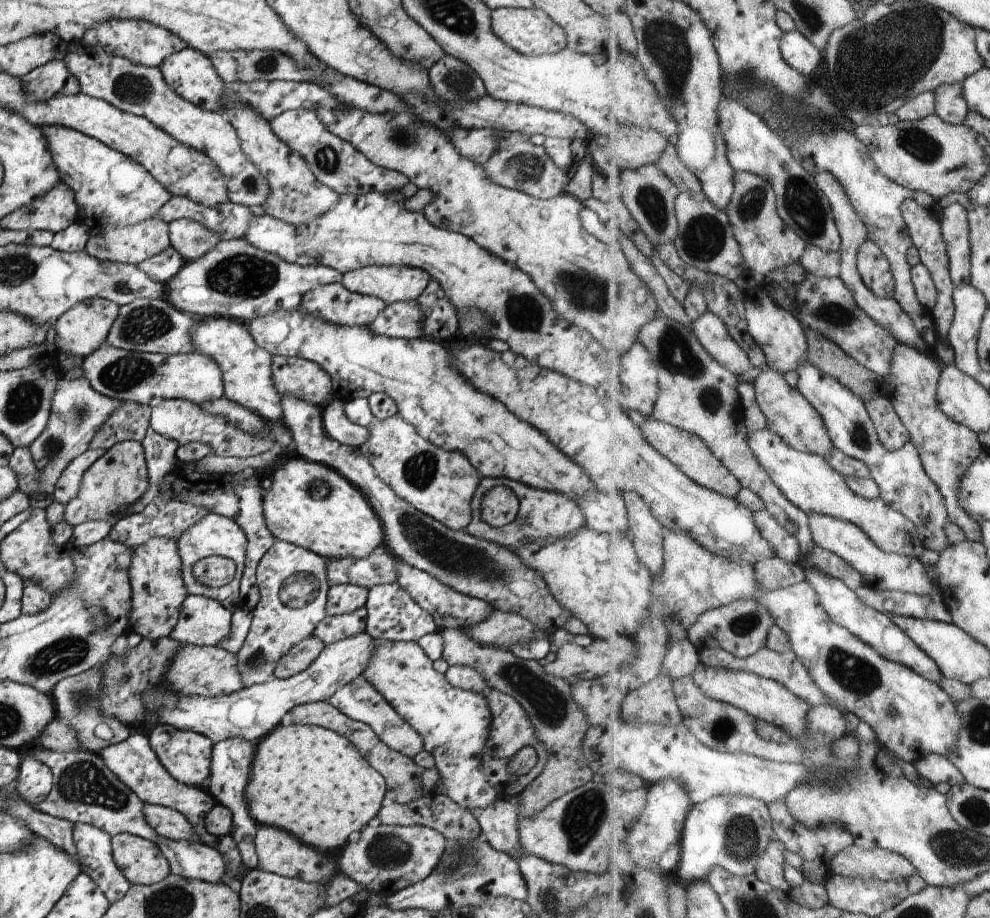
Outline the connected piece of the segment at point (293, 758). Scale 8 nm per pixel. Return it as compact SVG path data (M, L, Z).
M279 725L256 742L256 756L245 789L250 816L258 825L278 826L298 838L302 844L326 852L349 843L352 832L361 832L378 816L386 796L386 780L358 752L358 748L340 734L315 725Z

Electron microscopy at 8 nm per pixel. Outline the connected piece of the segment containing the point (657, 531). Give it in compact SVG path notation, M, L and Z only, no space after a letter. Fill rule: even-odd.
M628 491L624 496L630 510L631 533L638 554L652 572L658 574L666 566L666 538L671 530L662 524L642 494Z

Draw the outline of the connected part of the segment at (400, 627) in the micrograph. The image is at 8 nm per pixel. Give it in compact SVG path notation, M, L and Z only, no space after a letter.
M398 582L378 585L370 589L365 605L367 614L367 626L365 632L379 641L413 641L418 643L422 636L440 630L432 616L423 610Z

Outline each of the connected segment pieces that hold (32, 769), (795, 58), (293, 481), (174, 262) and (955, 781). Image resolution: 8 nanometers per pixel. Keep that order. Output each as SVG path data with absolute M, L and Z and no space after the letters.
M26 756L20 762L17 777L18 793L30 804L40 804L48 797L53 786L53 773L46 764L34 756Z
M791 31L784 36L783 52L788 63L806 76L812 76L825 63L826 53L801 31Z
M293 453L288 462L276 468L271 480L272 486L263 492L264 520L276 539L295 544L326 559L366 558L384 544L384 528L380 518L374 513L365 496L336 470L312 463Z
M170 246L166 251L160 252L158 256L152 256L138 264L142 272L146 272L152 280L165 284L169 282L186 264L186 261L178 252Z
M932 754L928 758L917 761L916 766L922 779L931 785L949 782L952 786L959 786L968 783L960 768L944 754Z

